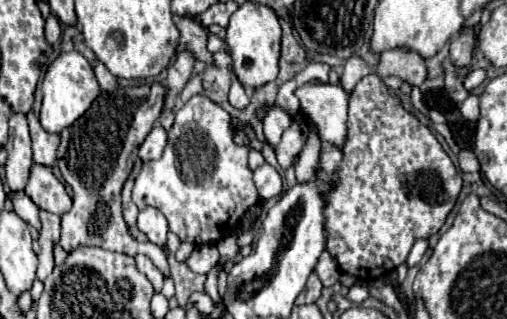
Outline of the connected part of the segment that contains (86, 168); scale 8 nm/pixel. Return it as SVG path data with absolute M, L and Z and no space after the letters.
M162 83L120 87L114 93L104 91L72 127L60 133L58 167L64 181L72 187L74 197L74 207L62 215L60 245L66 251L72 251L72 247L80 243L88 243L126 255L142 253L152 259L152 263L162 271L166 279L170 277L170 267L164 251L150 241L140 243L130 235L120 205L120 189L132 171L132 151L146 139L154 121L162 113L162 105Z

